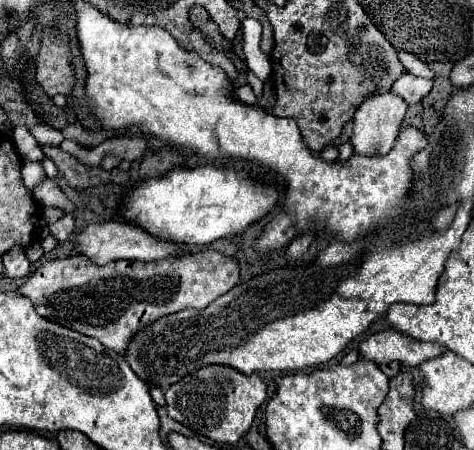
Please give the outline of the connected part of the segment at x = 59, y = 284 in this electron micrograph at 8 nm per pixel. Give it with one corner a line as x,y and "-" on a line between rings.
198,250
182,256
170,256
152,262
116,260
96,266
82,254
46,260
16,290
32,300
36,312
70,330
100,340
106,348
124,354
132,332
148,326
164,314
184,308
204,308
218,296
226,294
240,280
240,266
216,252

